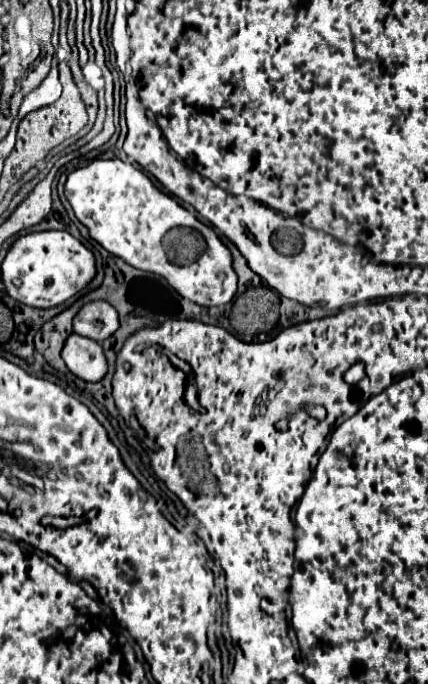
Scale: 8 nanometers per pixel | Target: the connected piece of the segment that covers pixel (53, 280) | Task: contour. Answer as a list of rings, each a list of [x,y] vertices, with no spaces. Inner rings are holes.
[[[40,231],[22,235],[14,241],[2,263],[2,279],[8,295],[24,305],[38,309],[50,309],[68,301],[94,277],[96,261],[92,251],[68,231]]]

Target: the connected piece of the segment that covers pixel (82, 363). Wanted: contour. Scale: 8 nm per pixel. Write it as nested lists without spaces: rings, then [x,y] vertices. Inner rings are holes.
[[[76,333],[66,339],[62,357],[68,369],[84,381],[100,381],[108,373],[108,361],[104,357],[102,345]]]

